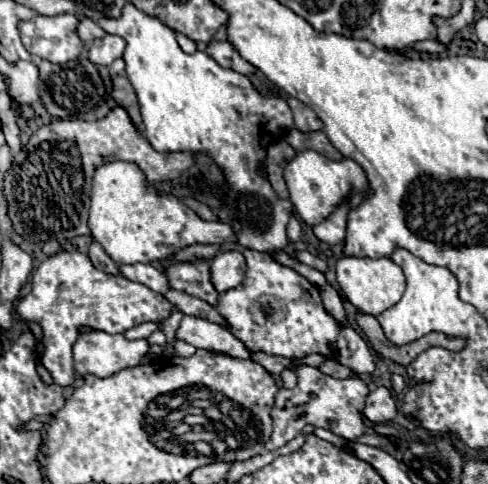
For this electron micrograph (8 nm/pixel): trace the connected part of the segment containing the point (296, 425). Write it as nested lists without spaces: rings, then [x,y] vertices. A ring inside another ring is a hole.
[[[251,352],[251,360],[259,362],[267,372],[275,374],[275,360],[281,368],[291,368],[297,376],[297,386],[293,390],[281,388],[275,394],[275,404],[271,408],[271,420],[273,420],[273,434],[269,442],[265,444],[267,450],[281,448],[289,440],[293,440],[297,434],[301,434],[305,424],[313,424],[317,428],[325,428],[341,438],[355,440],[365,434],[367,426],[363,422],[363,408],[365,408],[365,398],[369,394],[369,386],[361,378],[347,378],[347,380],[337,380],[327,374],[323,374],[319,368],[301,364],[293,358],[283,358],[283,356],[269,356],[265,352]]]

